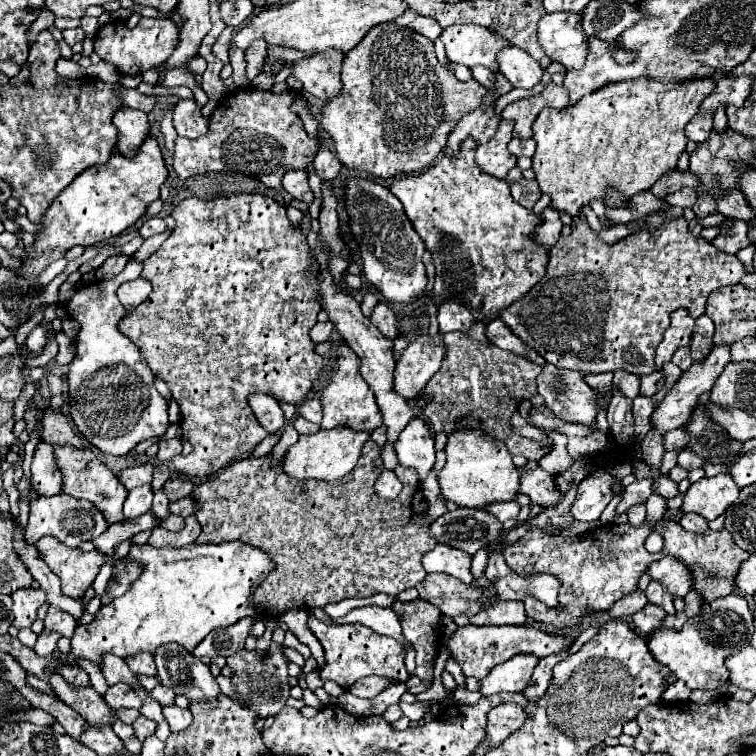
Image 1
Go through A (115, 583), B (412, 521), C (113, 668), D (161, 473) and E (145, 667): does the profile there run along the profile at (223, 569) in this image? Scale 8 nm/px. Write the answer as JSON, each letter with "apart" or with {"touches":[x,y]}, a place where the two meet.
{"A":{"touches":[133,583]},"B":{"touches":[256,547]},"C":{"touches":[110,653]},"D":"apart","E":{"touches":[138,652]}}

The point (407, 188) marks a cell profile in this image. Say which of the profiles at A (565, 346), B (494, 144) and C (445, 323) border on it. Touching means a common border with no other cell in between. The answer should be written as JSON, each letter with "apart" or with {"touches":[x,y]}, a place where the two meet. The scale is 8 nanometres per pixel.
{"A":{"touches":[533,285]},"B":{"touches":[482,169]},"C":{"touches":[457,300]}}

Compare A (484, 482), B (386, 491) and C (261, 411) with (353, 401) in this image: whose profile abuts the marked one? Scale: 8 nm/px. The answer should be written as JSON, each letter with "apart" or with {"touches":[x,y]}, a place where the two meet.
{"A":"apart","B":"apart","C":"apart"}

